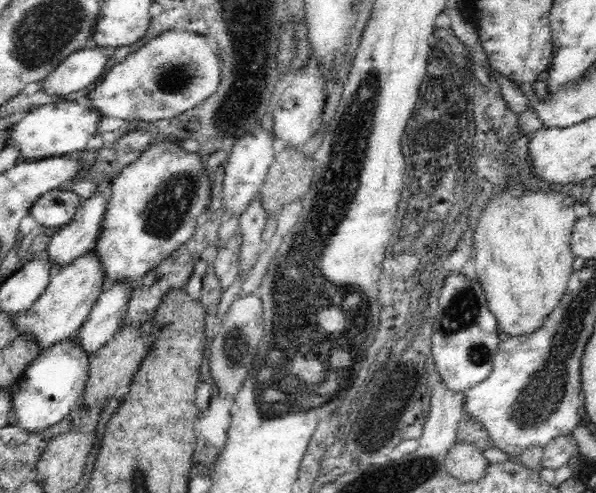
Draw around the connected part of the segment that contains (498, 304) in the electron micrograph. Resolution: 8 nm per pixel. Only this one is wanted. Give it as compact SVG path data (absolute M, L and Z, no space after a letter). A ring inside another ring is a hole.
M506 188L498 198L494 198L495 194L496 192L493 192L489 204L485 206L476 224L475 268L478 268L477 276L483 285L487 305L499 321L498 329L506 337L520 336L522 333L530 333L540 328L544 324L544 318L556 308L564 296L570 275L573 273L571 264L574 255L571 253L569 242L574 222L578 218L572 212L574 200L564 194L540 190L532 192L524 188Z

